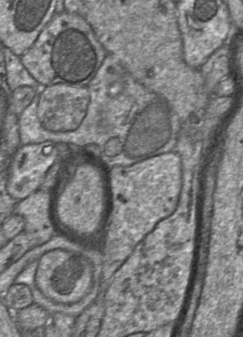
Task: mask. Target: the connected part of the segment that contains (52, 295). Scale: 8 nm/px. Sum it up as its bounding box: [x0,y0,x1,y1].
[35,249,92,304]

